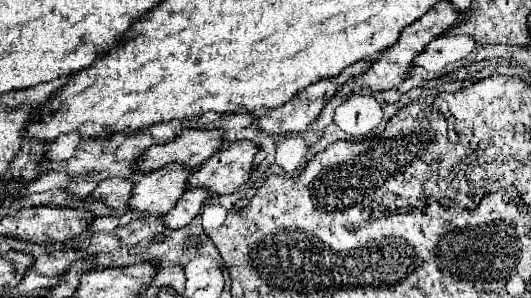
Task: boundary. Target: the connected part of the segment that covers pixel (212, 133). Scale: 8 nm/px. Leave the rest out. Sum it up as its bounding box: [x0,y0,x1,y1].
[139,128,223,172]

